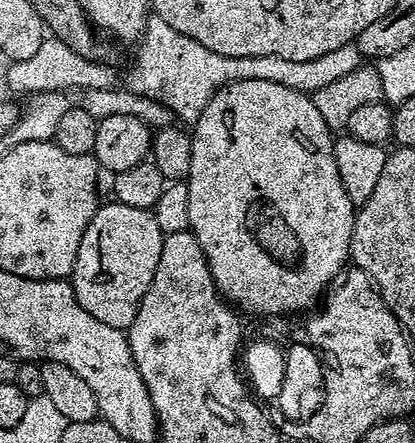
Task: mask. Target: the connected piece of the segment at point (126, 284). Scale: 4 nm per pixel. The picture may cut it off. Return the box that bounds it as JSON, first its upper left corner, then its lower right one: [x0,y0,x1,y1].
[71,202,165,331]

